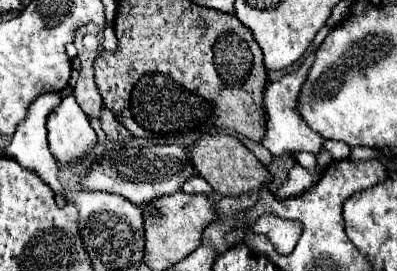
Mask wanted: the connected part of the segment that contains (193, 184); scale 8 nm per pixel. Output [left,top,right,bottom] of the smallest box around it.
[182,176,214,196]

